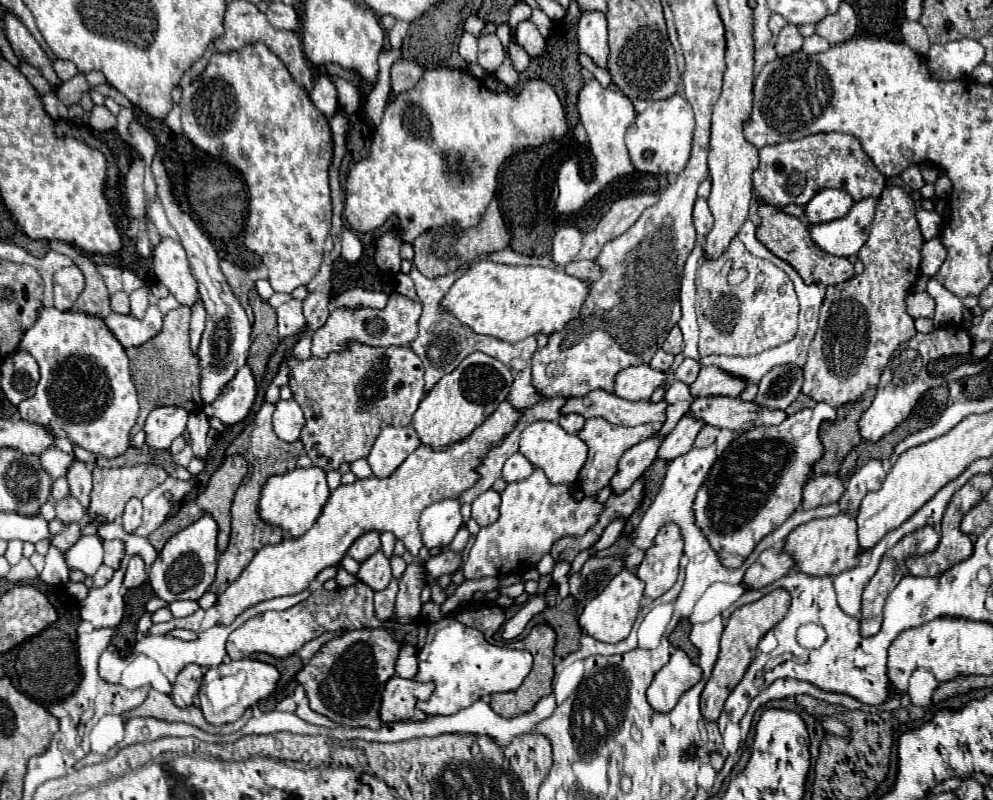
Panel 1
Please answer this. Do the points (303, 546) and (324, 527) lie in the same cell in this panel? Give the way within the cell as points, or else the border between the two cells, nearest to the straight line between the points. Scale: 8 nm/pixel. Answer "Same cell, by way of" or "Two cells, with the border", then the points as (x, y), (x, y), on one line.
Same cell, by way of (318, 538)

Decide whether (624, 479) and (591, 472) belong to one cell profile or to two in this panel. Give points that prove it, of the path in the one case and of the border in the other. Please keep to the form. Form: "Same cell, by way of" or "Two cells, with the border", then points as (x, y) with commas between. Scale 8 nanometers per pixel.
Two cells, with the border (610, 486), (612, 477), (618, 474), (618, 463), (622, 455), (630, 447), (641, 443), (644, 439), (649, 439), (659, 434)

